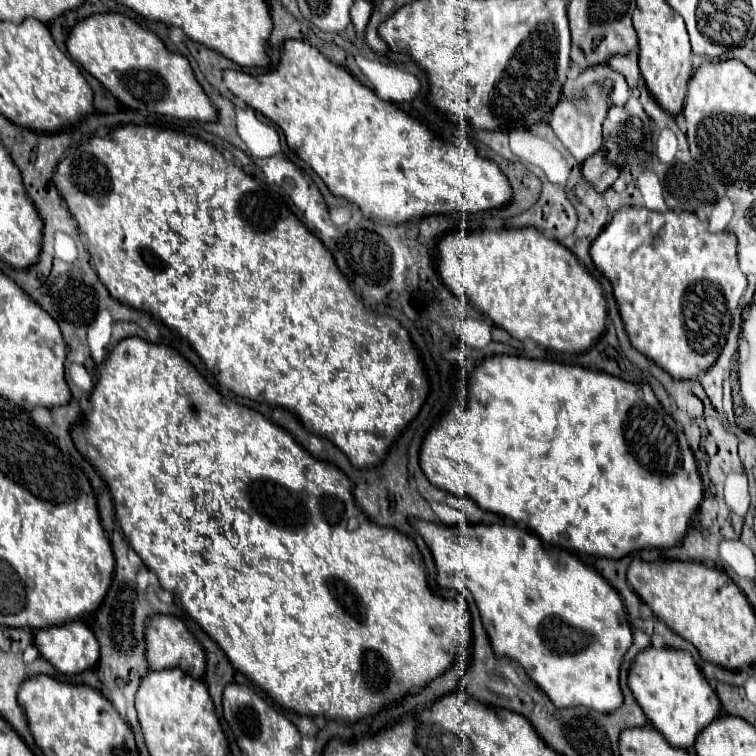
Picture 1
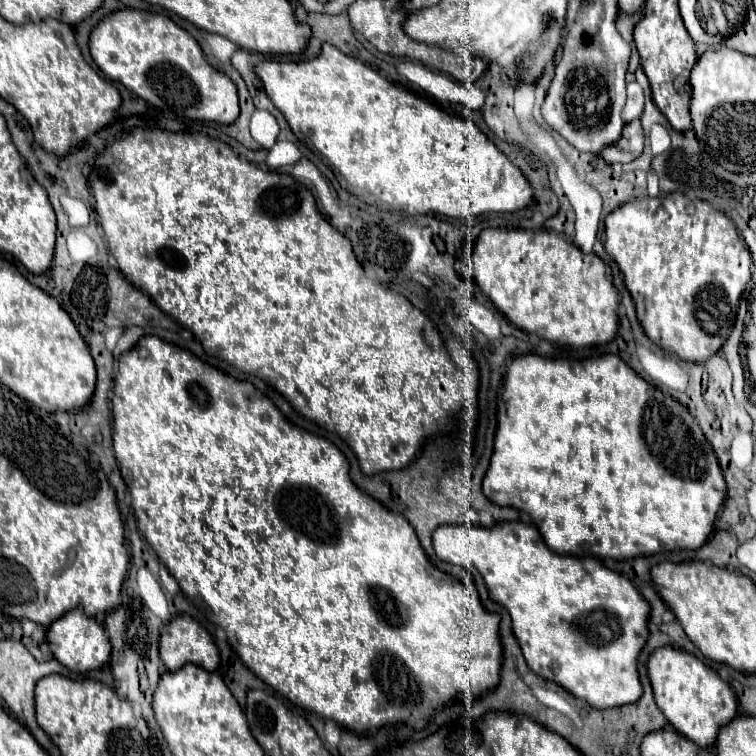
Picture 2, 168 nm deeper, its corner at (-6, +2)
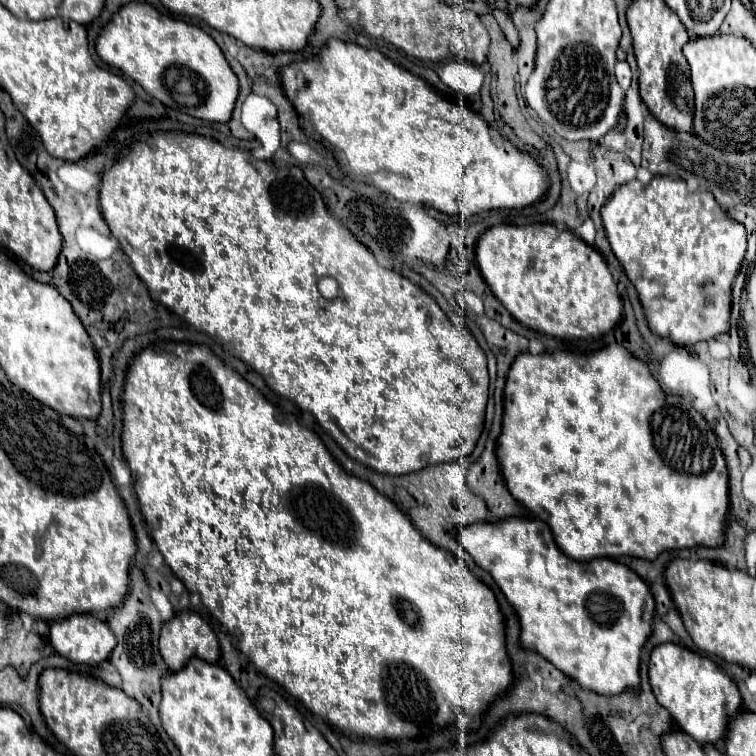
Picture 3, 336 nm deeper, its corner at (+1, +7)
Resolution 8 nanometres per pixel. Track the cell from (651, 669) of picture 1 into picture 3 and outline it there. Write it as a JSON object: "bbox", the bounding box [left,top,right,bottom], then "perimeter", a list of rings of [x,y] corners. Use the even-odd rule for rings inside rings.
{"bbox":[649,643,741,743],"perimeter":[[[679,643],[657,645],[649,661],[649,683],[661,707],[665,707],[679,727],[697,743],[715,743],[725,735],[727,721],[741,711],[741,693],[713,661],[689,651]]]}

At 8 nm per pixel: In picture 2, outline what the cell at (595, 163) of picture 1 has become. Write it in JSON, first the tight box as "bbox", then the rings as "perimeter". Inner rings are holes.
{"bbox":[600,120,644,164],"perimeter":[[[632,120],[632,122],[628,122],[624,126],[622,138],[616,144],[604,148],[600,156],[608,164],[612,164],[612,162],[622,162],[624,164],[624,162],[632,162],[634,158],[638,158],[640,152],[642,152],[642,148],[644,148],[644,130],[642,130],[642,124],[640,124],[640,120]]]}

